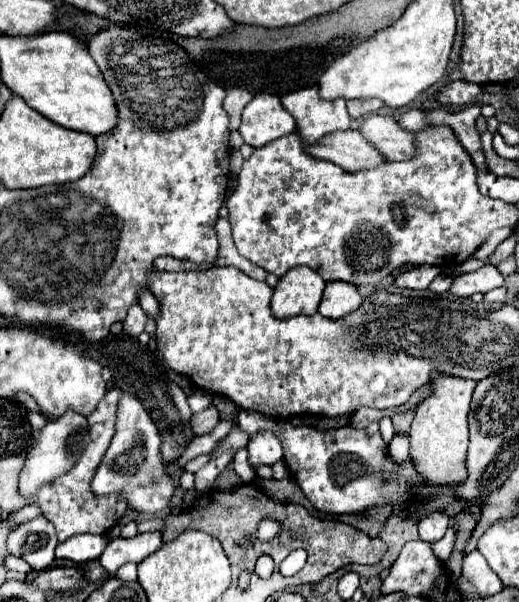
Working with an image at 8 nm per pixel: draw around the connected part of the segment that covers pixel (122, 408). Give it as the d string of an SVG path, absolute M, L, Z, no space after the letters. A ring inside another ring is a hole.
M121 391L117 403L117 419L115 419L115 435L111 445L93 477L95 495L123 493L129 505L143 513L161 513L169 507L169 501L175 493L175 485L171 483L163 461L161 461L161 437L159 429L143 409L143 405L129 393Z

